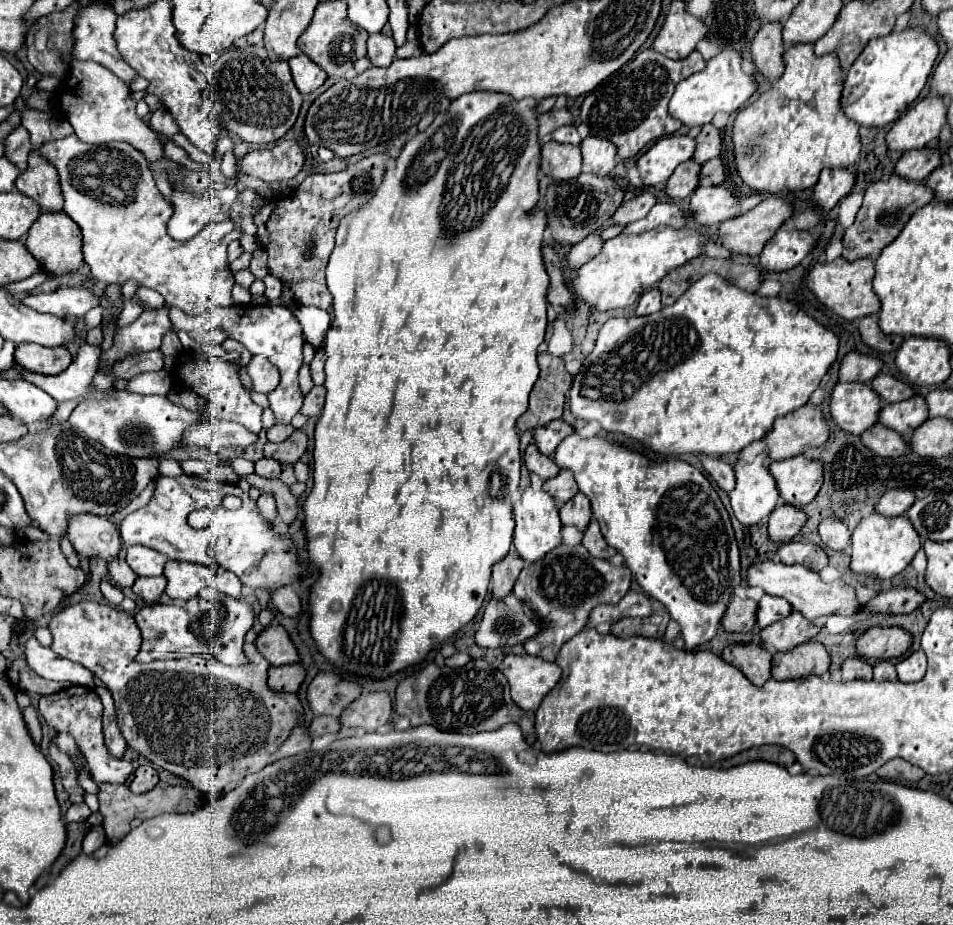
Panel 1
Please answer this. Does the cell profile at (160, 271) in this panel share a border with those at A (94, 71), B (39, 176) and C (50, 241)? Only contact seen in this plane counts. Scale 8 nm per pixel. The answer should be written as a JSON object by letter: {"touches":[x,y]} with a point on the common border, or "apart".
{"A":{"touches":[111,141]},"B":{"touches":[57,174]},"C":{"touches":[80,231]}}

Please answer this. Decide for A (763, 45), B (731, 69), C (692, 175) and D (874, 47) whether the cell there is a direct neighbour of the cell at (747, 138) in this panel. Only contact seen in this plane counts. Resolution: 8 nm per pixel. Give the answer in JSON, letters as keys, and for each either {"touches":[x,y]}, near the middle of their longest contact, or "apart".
{"A":{"touches":[783,67]},"B":{"touches":[744,104]},"C":"apart","D":{"touches":[840,106]}}

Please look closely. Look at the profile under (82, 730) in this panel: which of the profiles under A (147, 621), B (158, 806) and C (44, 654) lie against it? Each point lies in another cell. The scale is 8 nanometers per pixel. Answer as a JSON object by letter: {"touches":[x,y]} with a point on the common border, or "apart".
{"A":"apart","B":{"touches":[111,782]},"C":{"touches":[82,685]}}

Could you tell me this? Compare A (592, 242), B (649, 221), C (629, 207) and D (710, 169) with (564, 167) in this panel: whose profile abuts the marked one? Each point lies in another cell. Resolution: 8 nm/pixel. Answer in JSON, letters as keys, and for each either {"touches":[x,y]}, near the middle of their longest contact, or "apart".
{"A":"apart","B":"apart","C":"apart","D":"apart"}

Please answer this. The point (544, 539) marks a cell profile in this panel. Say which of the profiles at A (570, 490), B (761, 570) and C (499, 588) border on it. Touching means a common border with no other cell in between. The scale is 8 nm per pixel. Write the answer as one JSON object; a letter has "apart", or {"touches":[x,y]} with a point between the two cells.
{"A":{"touches":[551,496]},"B":"apart","C":{"touches":[519,555]}}

